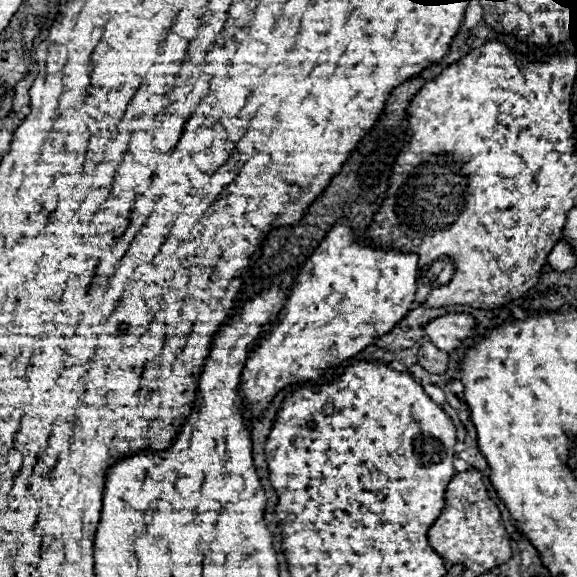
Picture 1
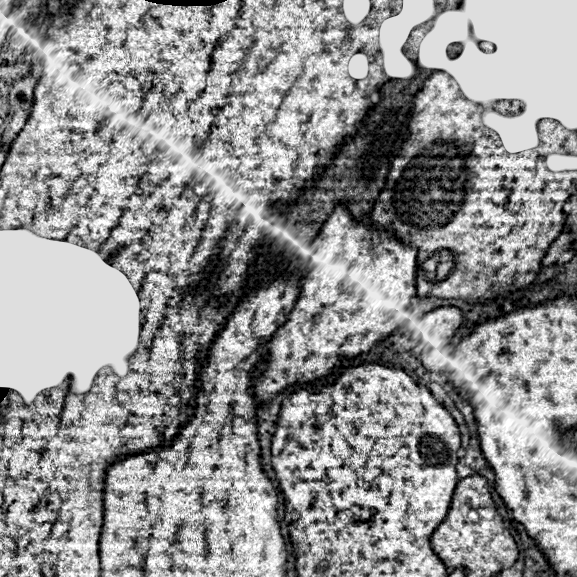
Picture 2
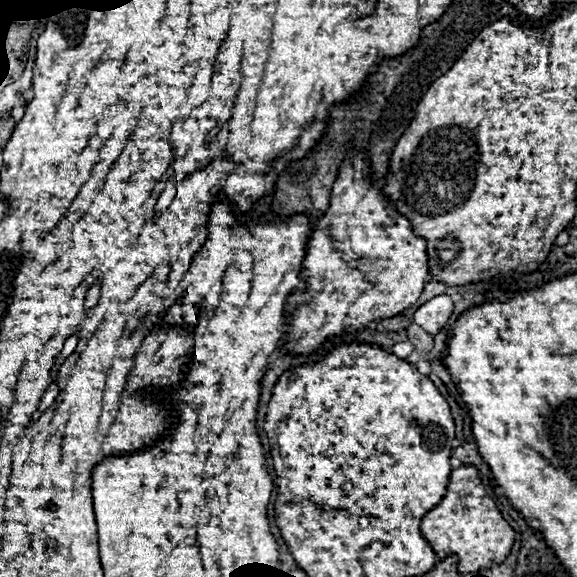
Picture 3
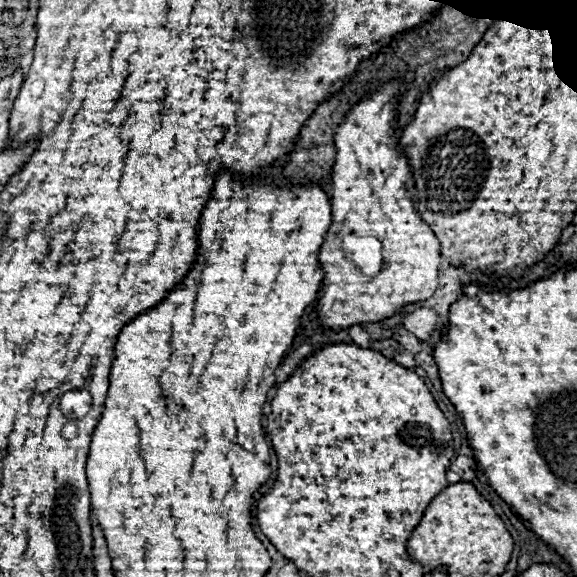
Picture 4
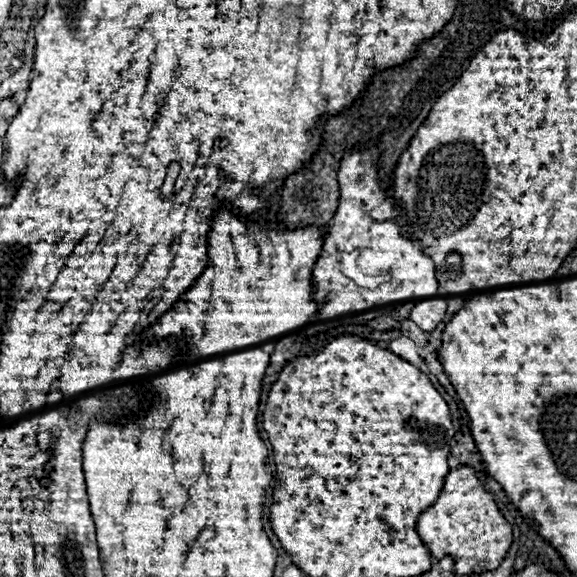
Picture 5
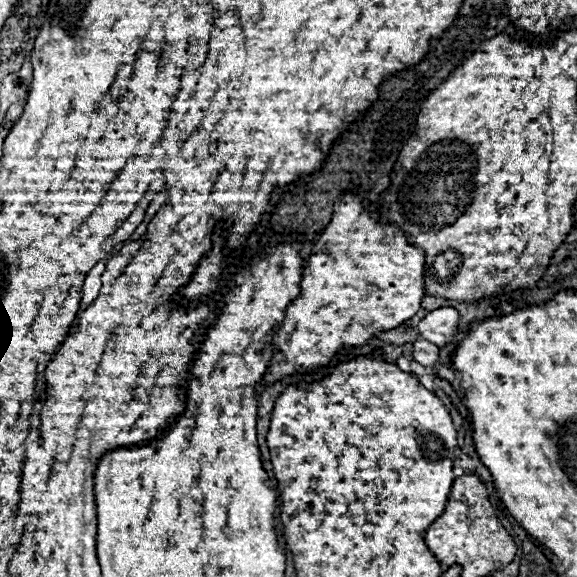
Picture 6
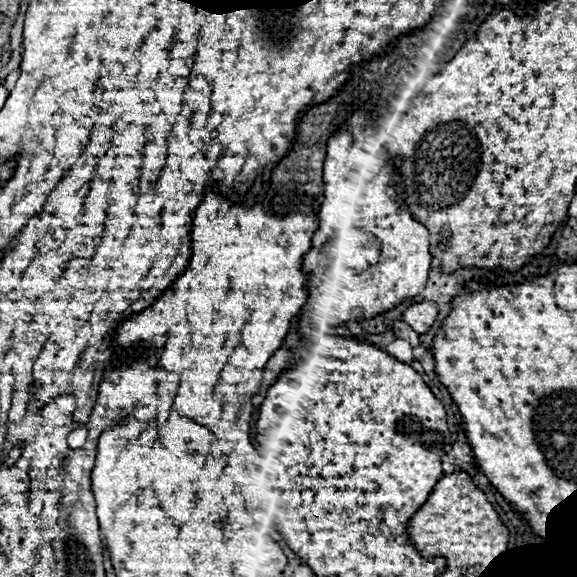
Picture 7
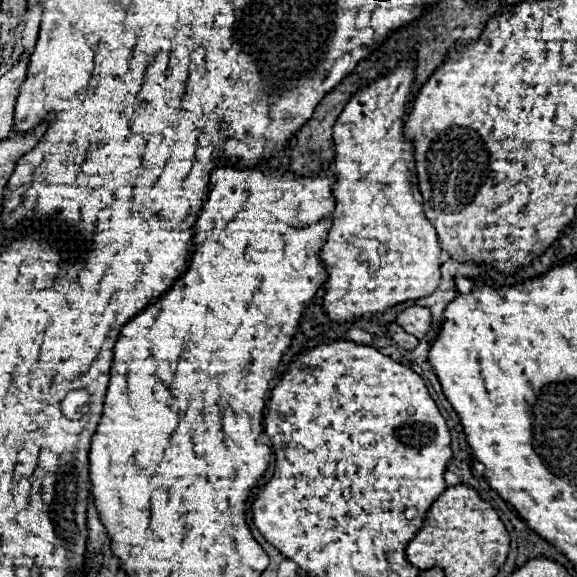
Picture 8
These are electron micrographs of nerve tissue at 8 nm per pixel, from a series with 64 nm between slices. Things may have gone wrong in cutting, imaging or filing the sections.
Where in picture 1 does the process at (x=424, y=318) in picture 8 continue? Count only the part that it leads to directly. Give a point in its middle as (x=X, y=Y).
(x=449, y=332)

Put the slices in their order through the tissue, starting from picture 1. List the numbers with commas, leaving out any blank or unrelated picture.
1, 2, 6, 3, 5, 7, 4, 8

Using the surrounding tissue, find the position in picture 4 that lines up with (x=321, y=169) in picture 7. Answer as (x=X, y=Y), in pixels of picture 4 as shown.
(x=332, y=167)

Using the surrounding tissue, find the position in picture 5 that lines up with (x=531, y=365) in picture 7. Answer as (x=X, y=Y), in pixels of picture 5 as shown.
(x=534, y=364)

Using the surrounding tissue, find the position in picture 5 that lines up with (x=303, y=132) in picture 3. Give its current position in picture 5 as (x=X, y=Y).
(x=307, y=149)

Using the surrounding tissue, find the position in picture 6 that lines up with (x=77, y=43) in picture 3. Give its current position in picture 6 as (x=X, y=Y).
(x=75, y=33)

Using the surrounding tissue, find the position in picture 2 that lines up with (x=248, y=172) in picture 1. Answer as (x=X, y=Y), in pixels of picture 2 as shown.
(x=244, y=169)

